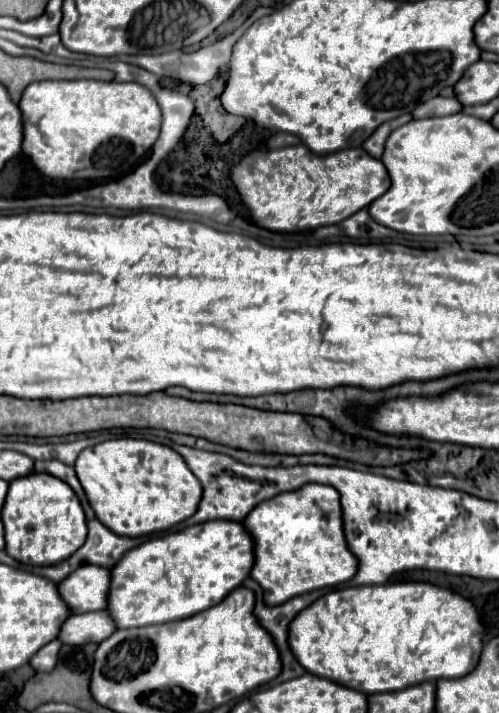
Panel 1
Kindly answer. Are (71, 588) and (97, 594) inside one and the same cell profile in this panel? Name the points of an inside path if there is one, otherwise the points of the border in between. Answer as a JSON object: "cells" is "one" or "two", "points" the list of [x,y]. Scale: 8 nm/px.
{"cells":"one","points":[[80,592]]}

